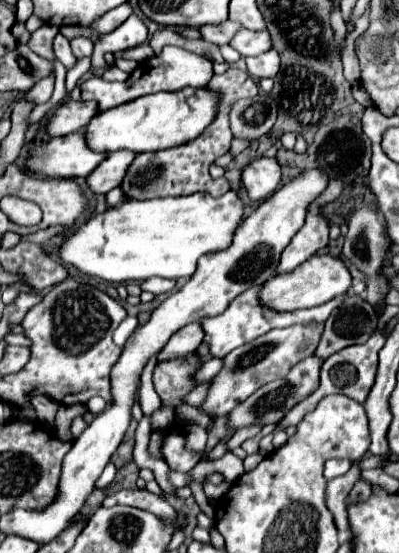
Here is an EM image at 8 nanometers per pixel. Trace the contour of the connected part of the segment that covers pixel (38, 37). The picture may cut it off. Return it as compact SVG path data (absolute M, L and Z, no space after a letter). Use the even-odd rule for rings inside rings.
M42 25L38 31L32 33L32 37L30 37L30 41L28 41L28 47L30 47L36 55L40 55L40 57L48 59L50 63L54 63L52 39L56 37L58 31L60 31L60 29L54 27L54 25Z

